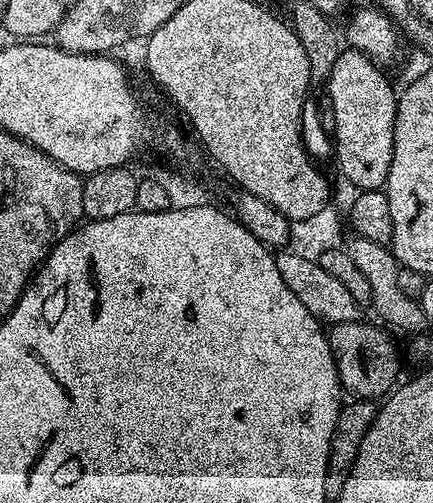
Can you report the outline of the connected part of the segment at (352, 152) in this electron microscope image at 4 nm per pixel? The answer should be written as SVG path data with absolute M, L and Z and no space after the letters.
M350 47L339 54L325 88L331 96L333 125L333 157L339 160L343 177L356 190L383 189L389 167L393 163L393 131L395 130L395 103L397 89L376 62L361 51Z

